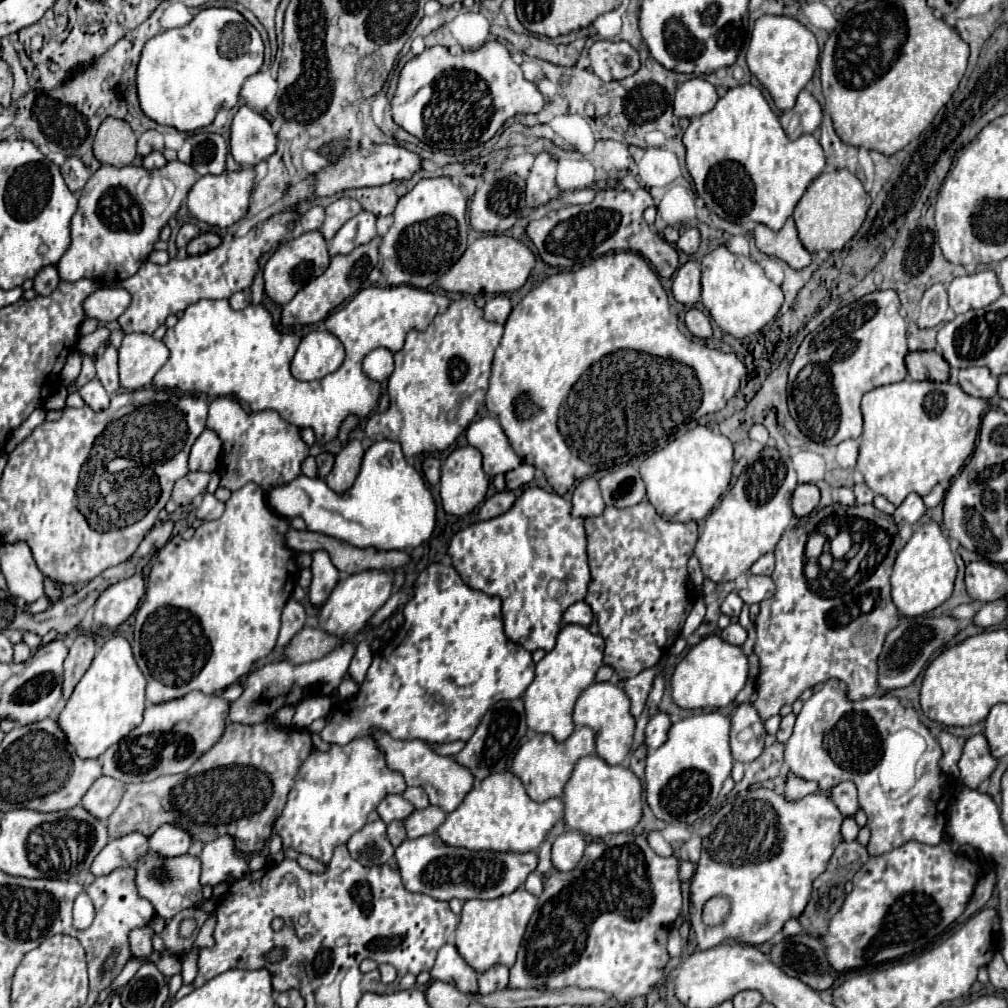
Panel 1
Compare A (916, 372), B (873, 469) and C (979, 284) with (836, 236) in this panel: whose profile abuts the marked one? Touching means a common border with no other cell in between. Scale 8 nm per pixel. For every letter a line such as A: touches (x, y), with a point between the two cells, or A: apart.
A: apart
B: apart
C: apart

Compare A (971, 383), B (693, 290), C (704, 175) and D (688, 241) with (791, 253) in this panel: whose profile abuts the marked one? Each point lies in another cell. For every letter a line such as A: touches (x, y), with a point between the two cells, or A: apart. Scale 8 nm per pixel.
A: apart
B: apart
C: touches (770, 227)
D: apart

